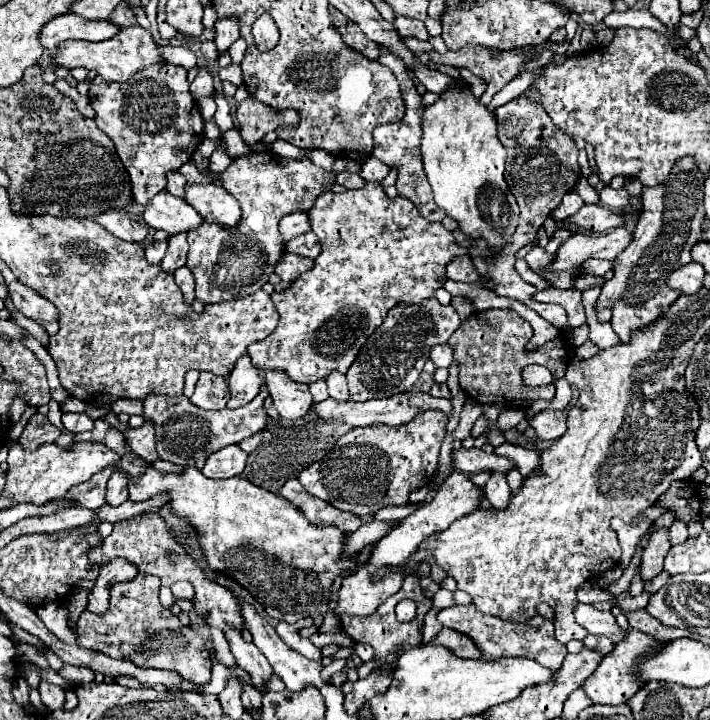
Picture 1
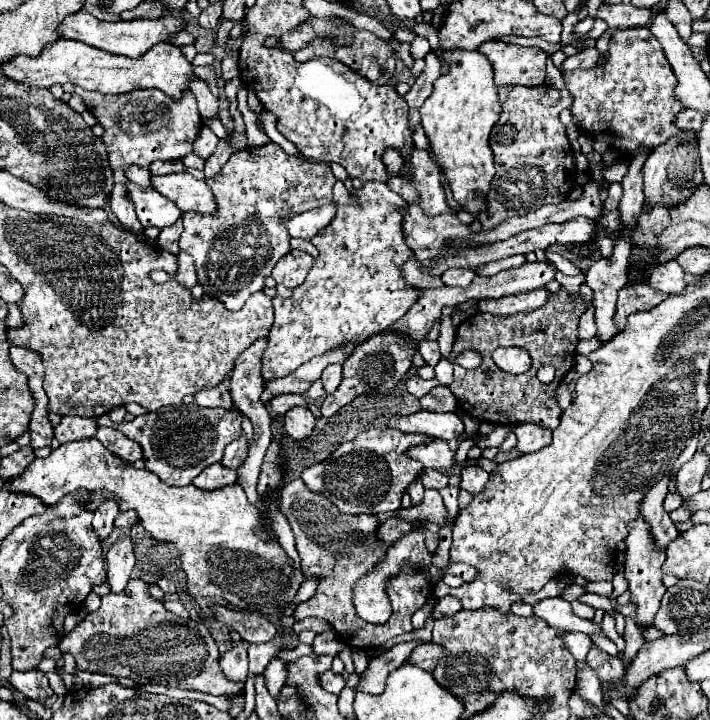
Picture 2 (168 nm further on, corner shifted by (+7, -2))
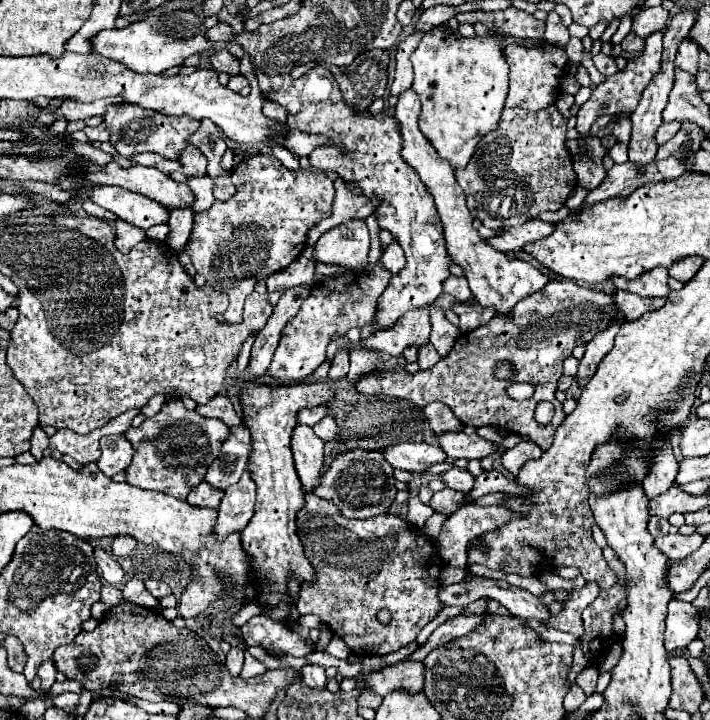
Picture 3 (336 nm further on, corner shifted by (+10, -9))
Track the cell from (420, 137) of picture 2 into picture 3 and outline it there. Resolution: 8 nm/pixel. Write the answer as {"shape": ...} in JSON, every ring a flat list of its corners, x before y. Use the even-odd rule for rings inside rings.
{"shape":[[412,89,402,92,396,104,396,112,394,112,394,118,400,122,400,132,404,138,402,156,418,172,420,180,428,186,430,194,434,196,434,204,436,204,436,210,444,226,448,254,452,256,456,264,460,264,466,270,466,280,470,284,470,290,476,302,480,302,482,306,496,306,498,314,510,312,522,298,532,296,534,292,542,290,548,284,548,278,524,260,508,260,502,252,496,252,492,246,488,246,478,236,478,232,472,226,474,218,470,216,470,210,466,206,466,196,460,184,456,182,450,164,442,160,440,156,436,156,432,144,424,140,424,134,418,128,418,114,420,114,420,100,416,92]]}

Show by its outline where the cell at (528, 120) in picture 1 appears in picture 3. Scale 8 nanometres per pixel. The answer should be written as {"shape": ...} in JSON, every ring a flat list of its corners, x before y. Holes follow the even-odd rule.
{"shape":[[556,104,538,112,504,108,498,130,480,140,472,162,456,172,456,180,466,194,470,214,486,228,498,230,538,218,546,210,556,212,576,188,572,164,574,158,566,148,566,118]]}

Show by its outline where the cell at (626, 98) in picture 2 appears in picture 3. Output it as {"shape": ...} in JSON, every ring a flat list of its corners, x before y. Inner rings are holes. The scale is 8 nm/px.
{"shape":[[656,32,646,40,646,48,638,54,634,54,632,58,628,58,626,68,618,70,614,76,608,76,602,84,594,86,592,96,582,104,580,112,578,112,578,122,576,122,576,130,580,134,588,134,590,126,600,118,600,116,620,116,626,112,634,112,644,88,650,84,650,80,660,72,660,60,662,60,662,34]]}

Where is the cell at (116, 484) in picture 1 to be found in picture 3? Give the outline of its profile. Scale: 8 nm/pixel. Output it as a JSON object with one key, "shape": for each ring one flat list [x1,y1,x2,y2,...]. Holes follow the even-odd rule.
{"shape":[[102,546,94,548,94,558,96,558,96,564,100,568,102,580,106,580,112,586,120,586,122,584,122,576,124,576,120,564,106,550,102,550]]}

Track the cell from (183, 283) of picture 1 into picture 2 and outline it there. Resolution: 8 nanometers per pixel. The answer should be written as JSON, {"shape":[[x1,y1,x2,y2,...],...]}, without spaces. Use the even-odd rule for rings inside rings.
{"shape":[[181,251,177,255,179,259,179,271,177,271,177,281,183,285,183,287,193,287,197,283,197,273,195,273,195,267,193,267,193,261,191,261,191,255]]}

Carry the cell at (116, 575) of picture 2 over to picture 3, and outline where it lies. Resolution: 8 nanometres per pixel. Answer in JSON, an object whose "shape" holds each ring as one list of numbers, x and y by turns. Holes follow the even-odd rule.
{"shape":[[116,536,112,542,112,556,128,556,136,548,136,540,130,536]]}

